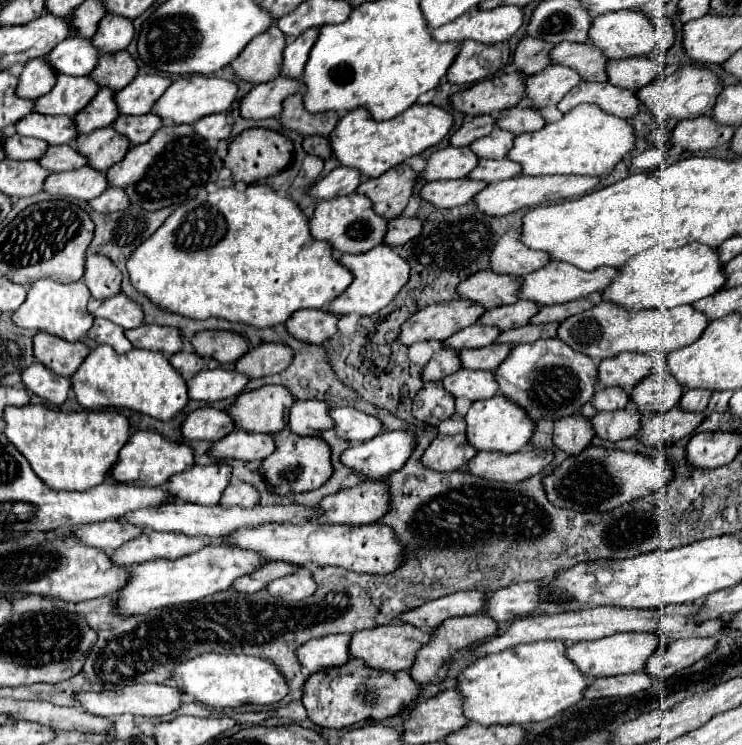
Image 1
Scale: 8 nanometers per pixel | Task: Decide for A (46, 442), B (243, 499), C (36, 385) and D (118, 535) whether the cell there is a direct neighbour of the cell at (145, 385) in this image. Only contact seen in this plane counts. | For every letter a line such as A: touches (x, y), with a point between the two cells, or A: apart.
A: touches (101, 408)
B: apart
C: touches (71, 384)
D: apart

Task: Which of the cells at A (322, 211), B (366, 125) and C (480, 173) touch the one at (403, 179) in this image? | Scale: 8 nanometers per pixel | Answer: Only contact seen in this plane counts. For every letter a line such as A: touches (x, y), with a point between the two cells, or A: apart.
A: touches (373, 204)
B: touches (385, 171)
C: apart

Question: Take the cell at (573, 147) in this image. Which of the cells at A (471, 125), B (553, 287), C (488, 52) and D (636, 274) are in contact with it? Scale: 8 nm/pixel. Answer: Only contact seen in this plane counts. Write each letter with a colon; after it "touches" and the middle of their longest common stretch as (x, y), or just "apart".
A: apart
B: apart
C: apart
D: apart

